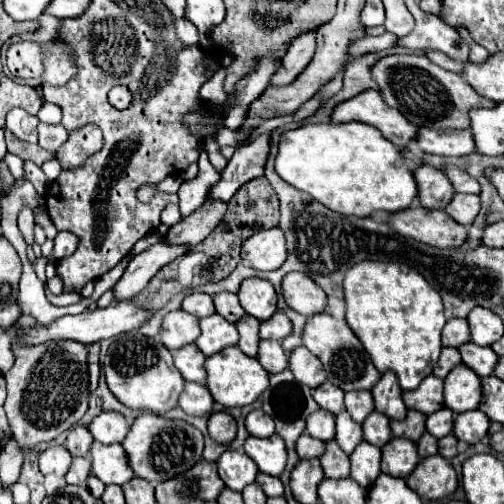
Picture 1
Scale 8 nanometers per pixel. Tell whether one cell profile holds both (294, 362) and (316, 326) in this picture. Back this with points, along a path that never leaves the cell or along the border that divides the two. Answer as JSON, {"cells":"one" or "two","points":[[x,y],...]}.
{"cells":"two","points":[[302,345],[319,358],[325,369],[327,381]]}

